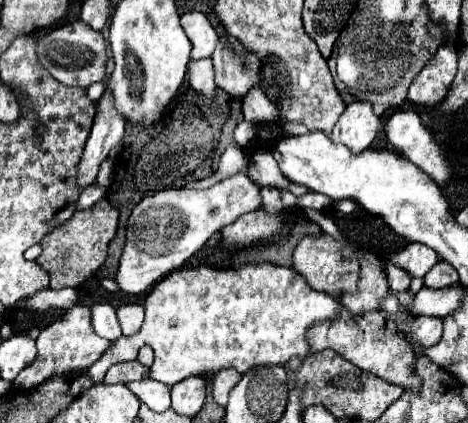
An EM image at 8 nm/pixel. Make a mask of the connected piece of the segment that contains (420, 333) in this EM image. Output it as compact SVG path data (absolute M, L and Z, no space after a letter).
M416 316L410 324L410 332L412 336L424 346L432 346L440 340L442 336L442 318L434 318L434 316Z

